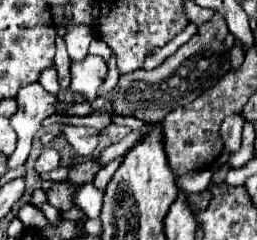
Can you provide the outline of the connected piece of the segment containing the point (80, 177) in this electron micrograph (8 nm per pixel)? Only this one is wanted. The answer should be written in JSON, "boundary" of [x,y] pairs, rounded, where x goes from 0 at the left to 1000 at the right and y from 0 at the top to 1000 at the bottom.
{"boundary":[[[377,658],[339,667],[339,675],[315,675],[315,683],[284,683],[284,700],[268,700],[268,742],[253,758],[292,767],[292,775],[362,758],[362,742],[370,742],[370,725],[385,708],[393,708],[393,683],[385,683]]]}

